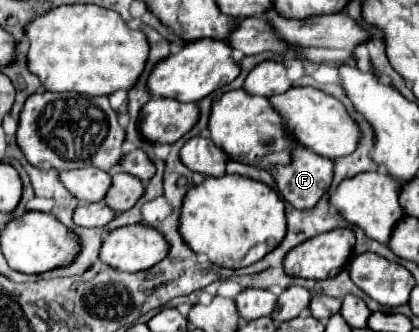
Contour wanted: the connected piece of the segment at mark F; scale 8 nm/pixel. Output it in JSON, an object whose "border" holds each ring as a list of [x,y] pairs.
{"border":[[[294,145],[288,165],[270,169],[278,191],[296,209],[310,209],[318,203],[332,181],[332,161],[320,157],[302,145]]]}

